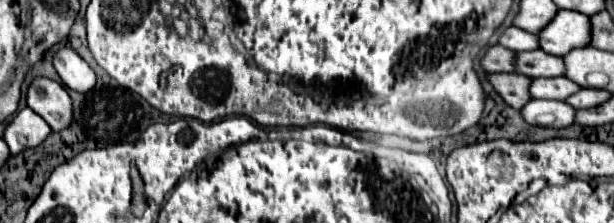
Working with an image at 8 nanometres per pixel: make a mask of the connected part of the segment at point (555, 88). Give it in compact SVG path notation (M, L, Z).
M559 76L559 78L535 78L529 92L533 98L545 98L545 100L567 100L571 92L579 92L579 84L573 80Z

